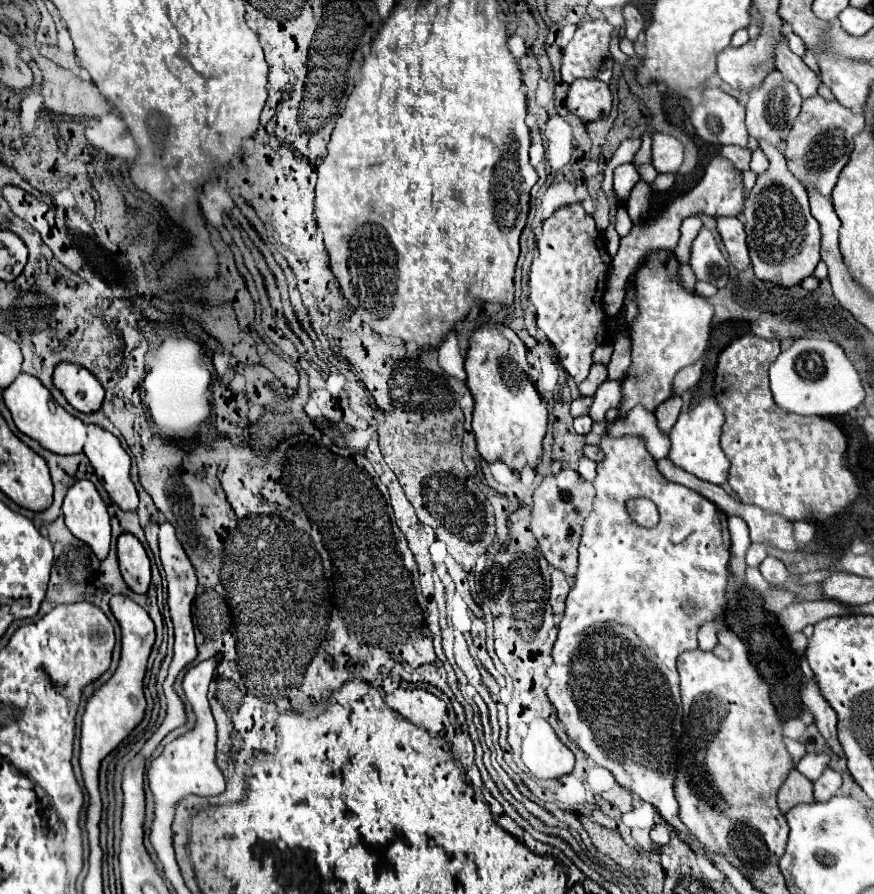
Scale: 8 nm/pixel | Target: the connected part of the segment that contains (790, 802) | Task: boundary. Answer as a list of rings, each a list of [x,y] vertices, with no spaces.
[[[792,770],[778,790],[778,806],[780,812],[788,812],[790,808],[804,804],[804,802],[814,802],[814,786],[806,776],[802,776],[798,770]]]

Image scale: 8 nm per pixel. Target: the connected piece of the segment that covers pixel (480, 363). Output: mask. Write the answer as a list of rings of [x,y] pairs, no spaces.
[[[486,322],[472,332],[466,352],[466,384],[474,396],[472,432],[476,436],[476,450],[486,462],[500,460],[512,470],[522,470],[526,464],[538,466],[548,424],[546,400],[530,382],[528,370],[526,346],[514,330],[504,324]]]

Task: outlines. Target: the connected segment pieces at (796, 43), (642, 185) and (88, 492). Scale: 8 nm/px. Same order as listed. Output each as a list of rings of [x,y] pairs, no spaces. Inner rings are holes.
[[[786,32],[786,38],[788,38],[788,46],[790,46],[790,50],[794,52],[794,54],[798,54],[798,56],[804,56],[804,52],[806,52],[806,46],[804,46],[804,42],[802,42],[802,38],[800,36],[796,36],[794,32]]]
[[[640,180],[632,188],[632,192],[630,192],[628,200],[626,200],[626,210],[628,210],[630,218],[632,218],[632,222],[642,222],[644,220],[644,216],[646,216],[646,212],[650,208],[650,194],[652,194],[652,186],[646,184],[644,180]]]
[[[78,480],[64,498],[64,518],[68,530],[86,542],[104,560],[110,546],[110,518],[106,504],[90,480]]]

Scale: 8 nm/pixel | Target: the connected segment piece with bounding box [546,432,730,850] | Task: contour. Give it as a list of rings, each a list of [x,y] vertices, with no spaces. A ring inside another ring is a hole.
[[[604,432],[600,450],[604,452],[604,460],[598,462],[598,474],[592,482],[596,490],[594,506],[590,516],[584,520],[584,532],[578,548],[578,572],[566,598],[564,618],[552,650],[554,664],[548,668],[550,686],[546,692],[560,722],[568,730],[568,736],[576,738],[590,758],[610,770],[620,786],[638,796],[642,794],[642,800],[654,804],[660,816],[682,840],[690,840],[704,850],[704,846],[686,832],[686,826],[680,824],[678,802],[672,790],[682,736],[682,702],[676,660],[678,654],[696,650],[698,628],[704,622],[722,616],[726,610],[730,558],[726,514],[702,494],[666,480],[658,472],[656,460],[646,450],[644,438],[614,438]],[[630,498],[648,498],[656,502],[660,512],[658,526],[638,526],[626,512],[626,502]],[[684,600],[694,600],[698,604],[700,610],[696,616],[686,616],[682,612],[680,604]]]

